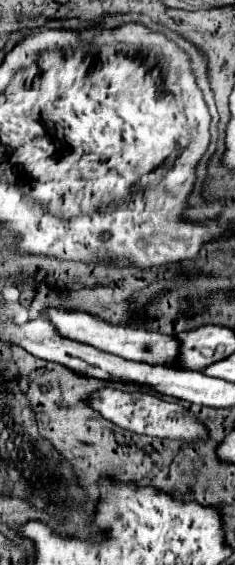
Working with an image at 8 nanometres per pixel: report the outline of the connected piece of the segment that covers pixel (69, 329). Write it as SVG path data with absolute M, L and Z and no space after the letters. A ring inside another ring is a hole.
M45 309L43 315L59 329L59 333L63 333L63 337L93 345L101 351L107 351L107 353L113 353L131 361L143 361L151 365L173 365L173 359L177 357L179 343L173 335L161 335L155 331L133 329L133 327L123 327L123 325L109 325L103 319L93 317L89 313L67 313L59 309Z

